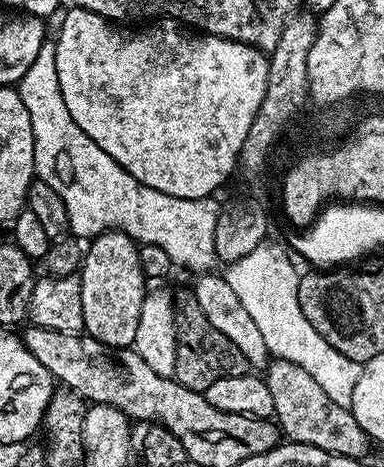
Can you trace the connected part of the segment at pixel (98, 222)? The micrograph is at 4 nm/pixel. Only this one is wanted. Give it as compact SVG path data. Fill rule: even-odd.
M48 39L43 42L41 51L37 51L37 59L29 66L29 71L17 82L21 95L21 103L25 103L25 111L29 111L29 119L33 123L33 155L35 156L35 177L49 183L57 195L65 203L65 211L69 211L71 233L76 238L94 239L100 233L118 231L129 235L139 245L157 243L157 247L169 251L169 259L180 270L192 269L195 275L202 275L216 264L214 249L214 232L221 208L214 196L201 199L177 199L177 195L165 195L165 191L153 191L153 187L145 187L125 167L121 167L77 123L73 123L73 115L69 115L69 107L65 107L65 99L61 95L61 83L57 79L57 63L55 62L55 43Z

